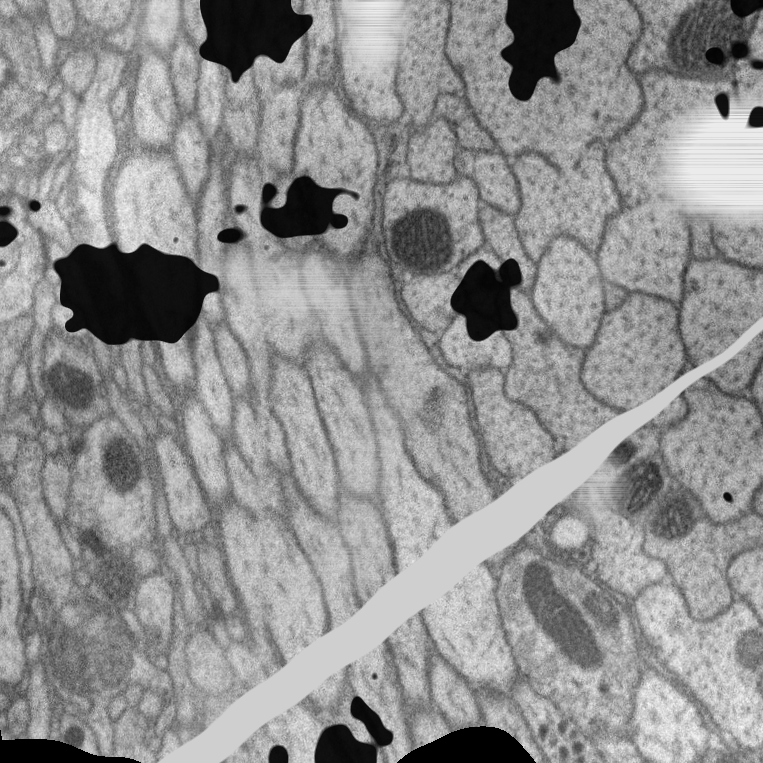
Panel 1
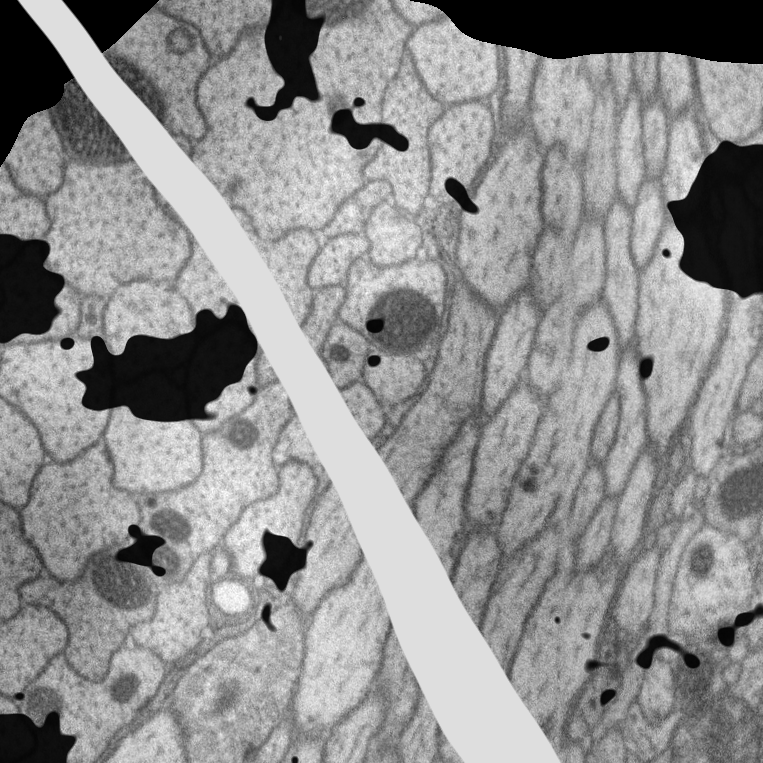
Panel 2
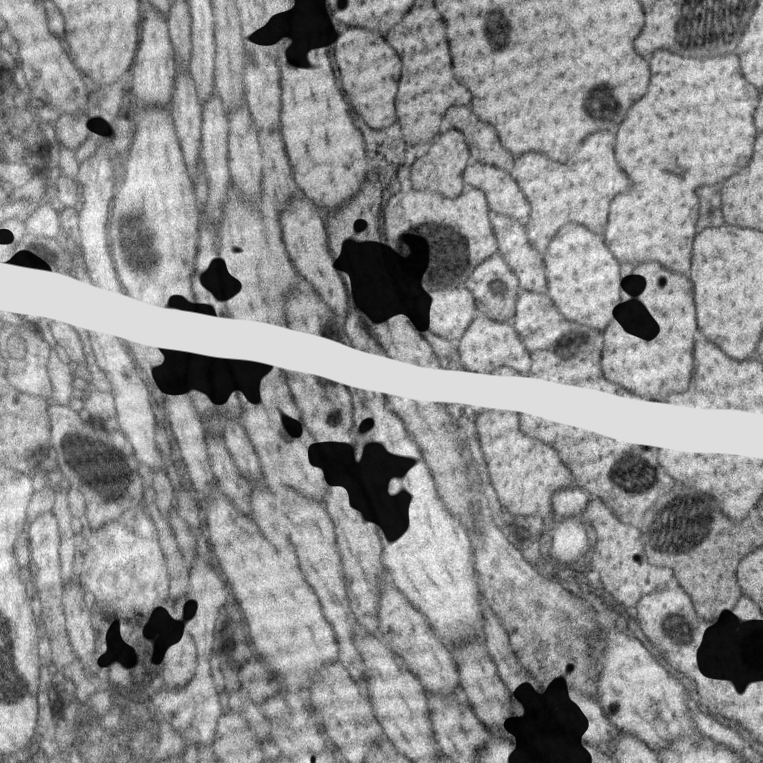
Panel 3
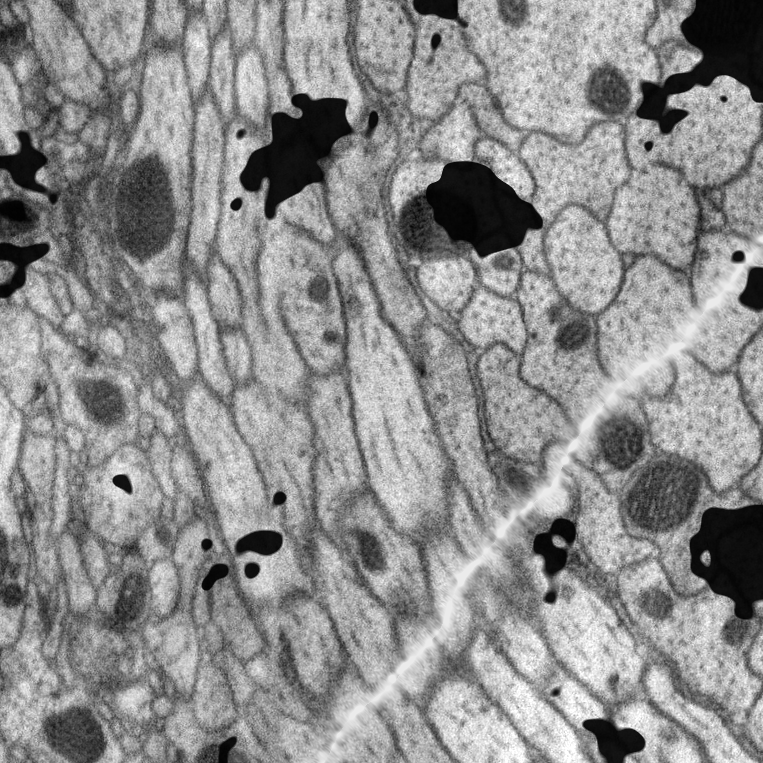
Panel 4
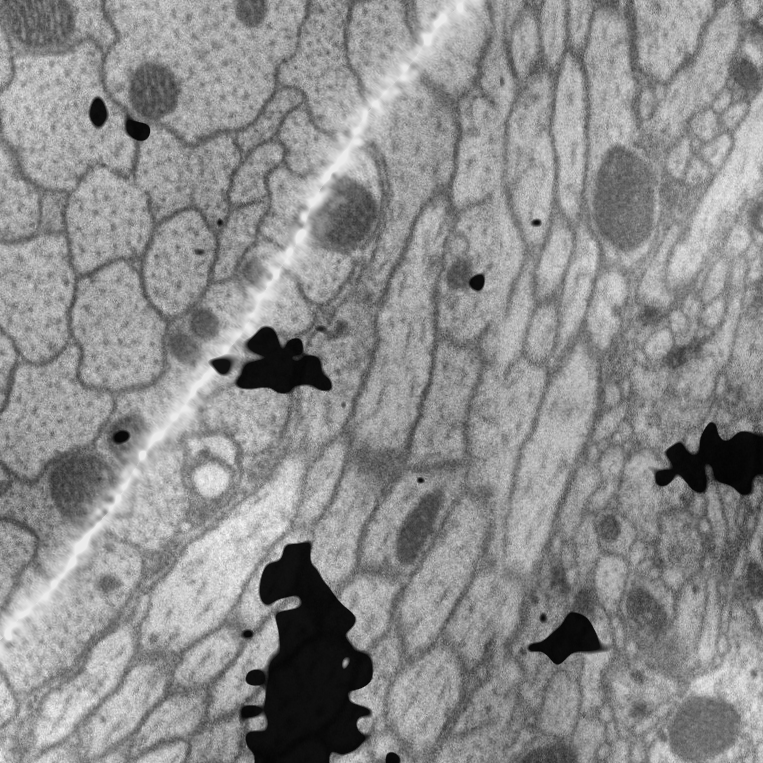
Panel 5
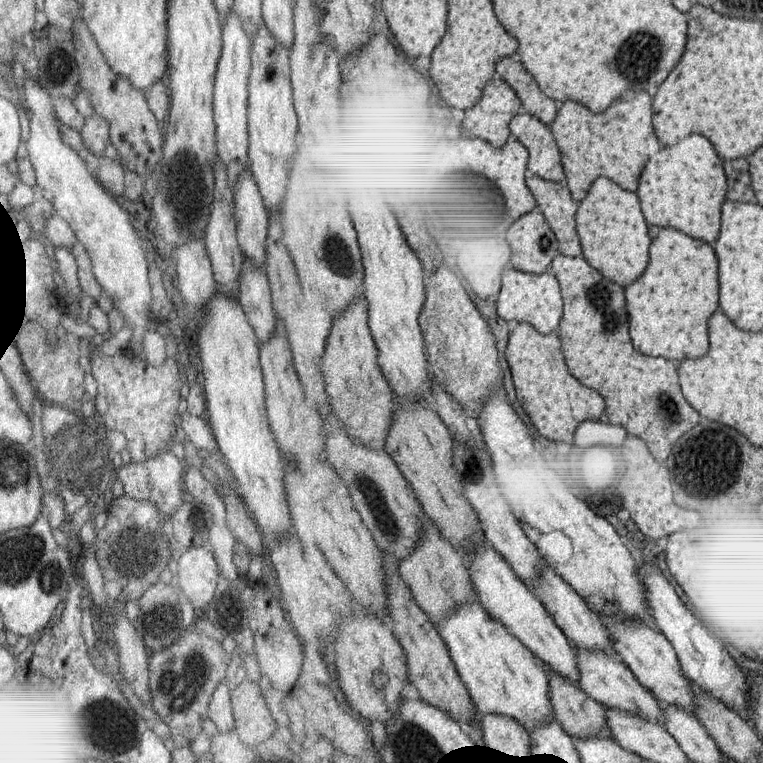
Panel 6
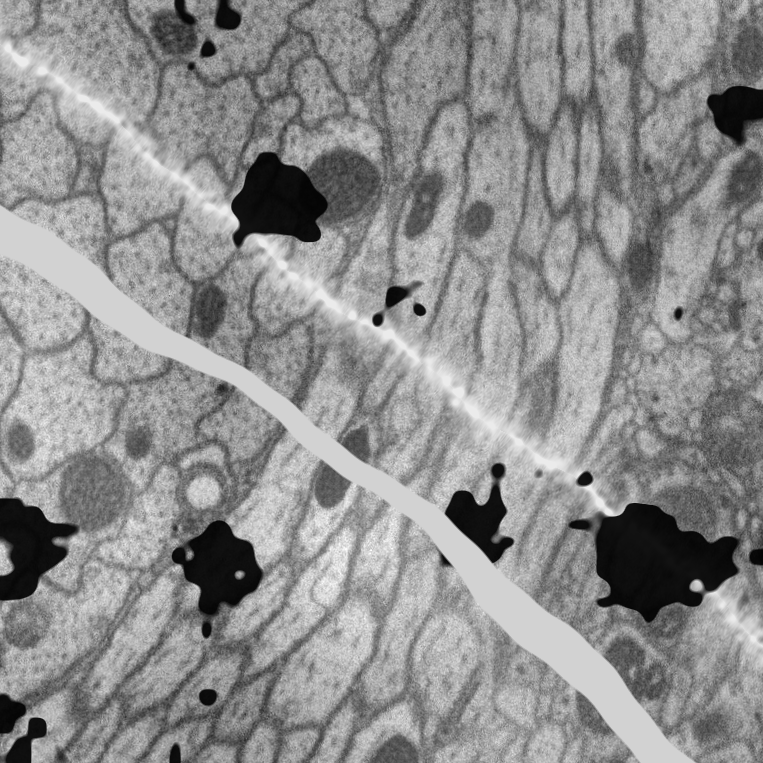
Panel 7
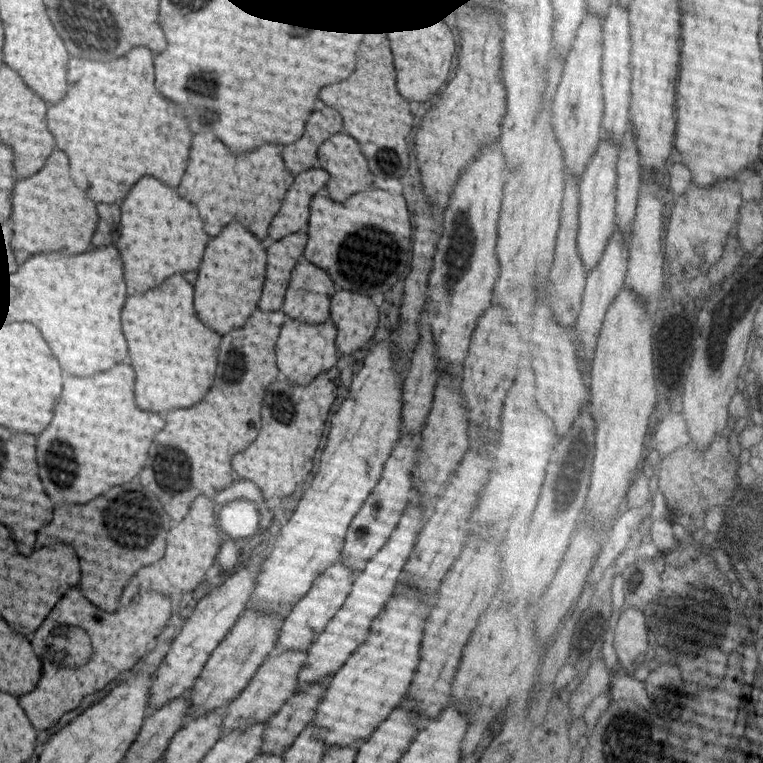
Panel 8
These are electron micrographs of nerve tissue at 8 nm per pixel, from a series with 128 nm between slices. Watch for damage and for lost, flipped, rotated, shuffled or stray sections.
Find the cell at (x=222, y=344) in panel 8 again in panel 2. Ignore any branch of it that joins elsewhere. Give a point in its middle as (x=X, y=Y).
(x=174, y=527)

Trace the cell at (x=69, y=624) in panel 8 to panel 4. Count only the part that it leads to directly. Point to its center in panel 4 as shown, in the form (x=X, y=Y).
(x=708, y=636)

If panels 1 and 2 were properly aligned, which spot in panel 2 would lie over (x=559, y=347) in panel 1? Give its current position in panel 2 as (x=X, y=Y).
(x=225, y=445)

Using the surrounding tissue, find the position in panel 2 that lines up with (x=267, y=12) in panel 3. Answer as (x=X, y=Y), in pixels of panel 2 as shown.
(x=563, y=74)

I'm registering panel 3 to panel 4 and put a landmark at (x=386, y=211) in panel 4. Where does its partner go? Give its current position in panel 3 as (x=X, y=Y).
(x=382, y=236)

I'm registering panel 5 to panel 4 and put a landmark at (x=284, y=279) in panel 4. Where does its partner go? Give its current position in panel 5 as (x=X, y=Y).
(x=489, y=277)

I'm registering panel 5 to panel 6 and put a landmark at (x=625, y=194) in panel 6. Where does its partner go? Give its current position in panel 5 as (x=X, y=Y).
(x=168, y=215)

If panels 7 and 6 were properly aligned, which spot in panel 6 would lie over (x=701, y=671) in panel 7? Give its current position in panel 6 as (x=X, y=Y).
(x=122, y=672)

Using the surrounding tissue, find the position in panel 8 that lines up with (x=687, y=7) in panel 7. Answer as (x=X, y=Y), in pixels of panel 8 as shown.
(x=723, y=86)

